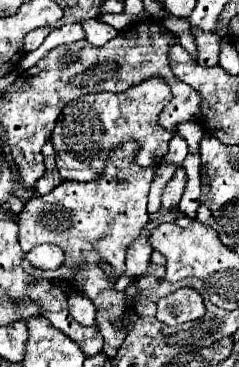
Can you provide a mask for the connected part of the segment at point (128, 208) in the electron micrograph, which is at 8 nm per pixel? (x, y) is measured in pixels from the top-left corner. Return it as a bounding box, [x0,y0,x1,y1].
[18,141,156,325]

